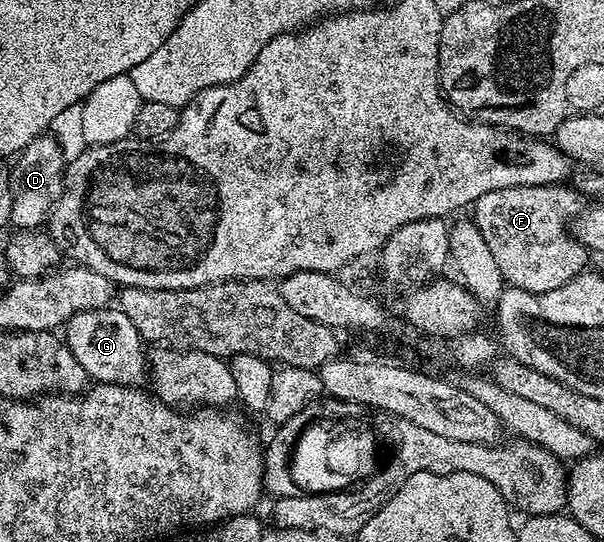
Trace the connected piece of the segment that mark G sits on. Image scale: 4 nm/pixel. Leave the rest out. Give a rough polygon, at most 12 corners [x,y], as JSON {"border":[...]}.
{"border":[[118,307],[65,324],[63,340],[94,382],[138,386],[149,361]]}

